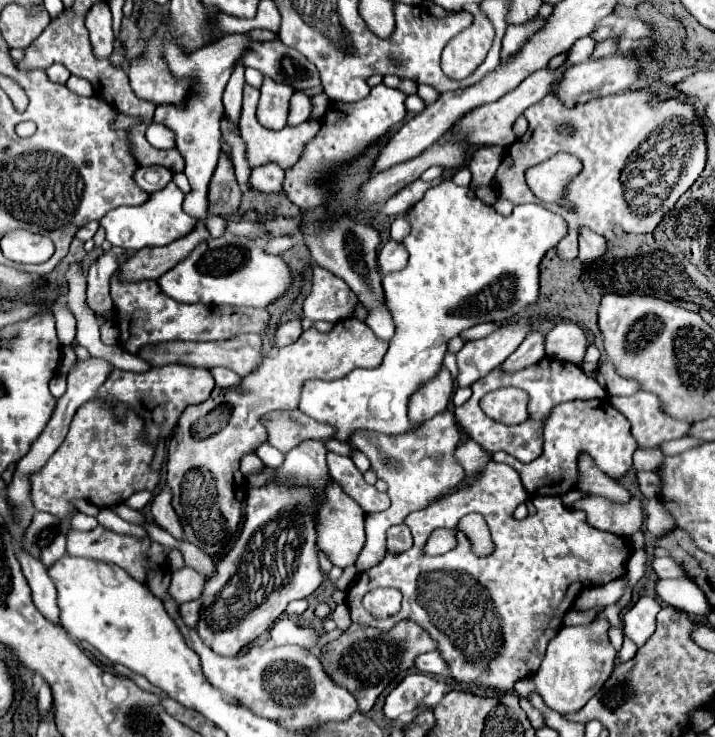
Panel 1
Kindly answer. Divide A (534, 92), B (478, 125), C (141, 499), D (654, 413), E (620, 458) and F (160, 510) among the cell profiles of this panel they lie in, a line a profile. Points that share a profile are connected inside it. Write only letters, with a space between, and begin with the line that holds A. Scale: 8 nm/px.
A B
C
D
E
F

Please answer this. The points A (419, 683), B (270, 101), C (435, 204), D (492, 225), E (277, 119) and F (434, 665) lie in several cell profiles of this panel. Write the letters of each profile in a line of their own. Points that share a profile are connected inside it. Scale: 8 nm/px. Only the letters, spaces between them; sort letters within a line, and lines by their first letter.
A
B E
C D
F

